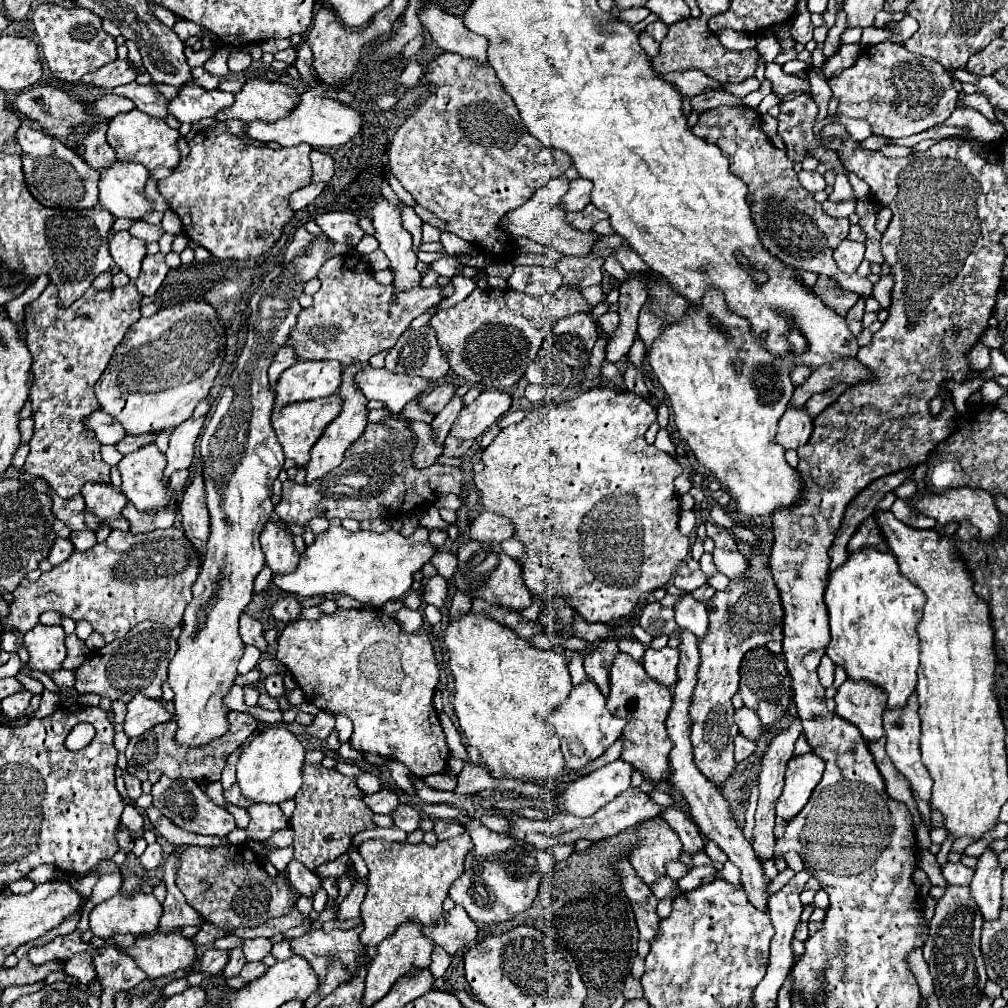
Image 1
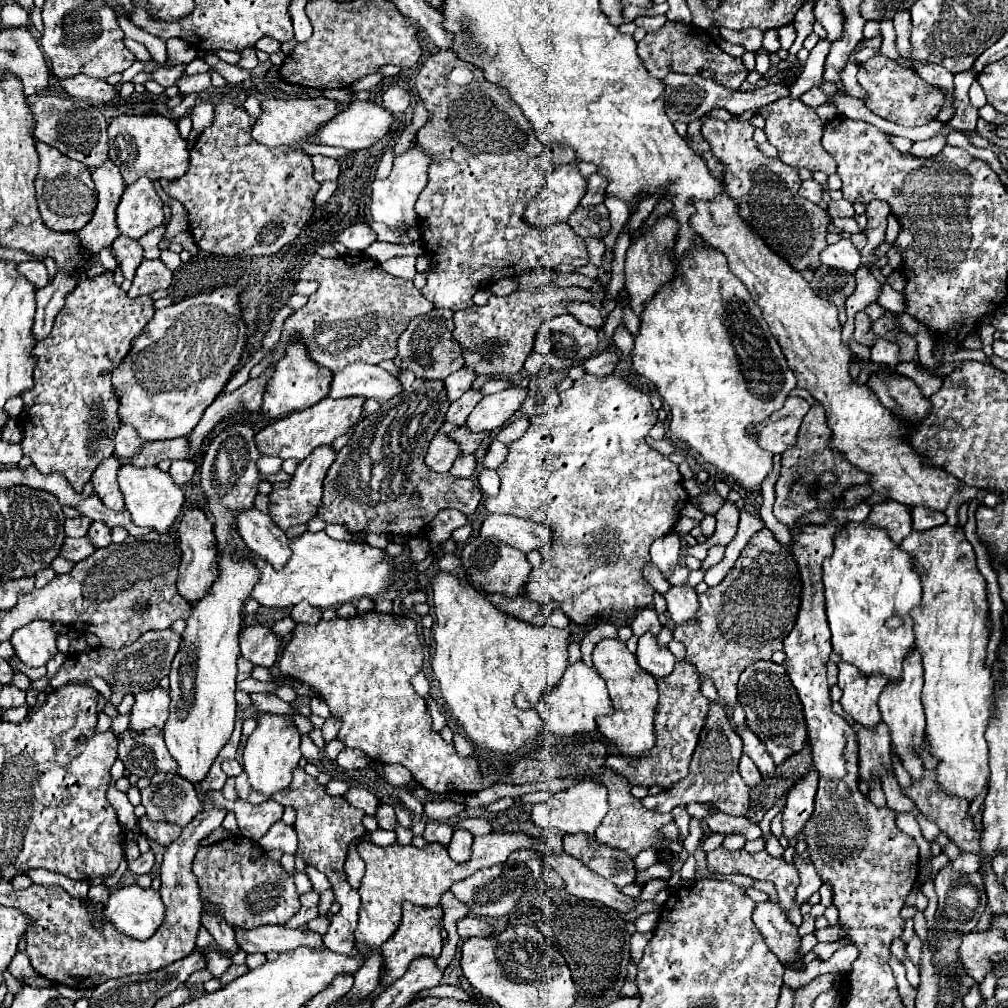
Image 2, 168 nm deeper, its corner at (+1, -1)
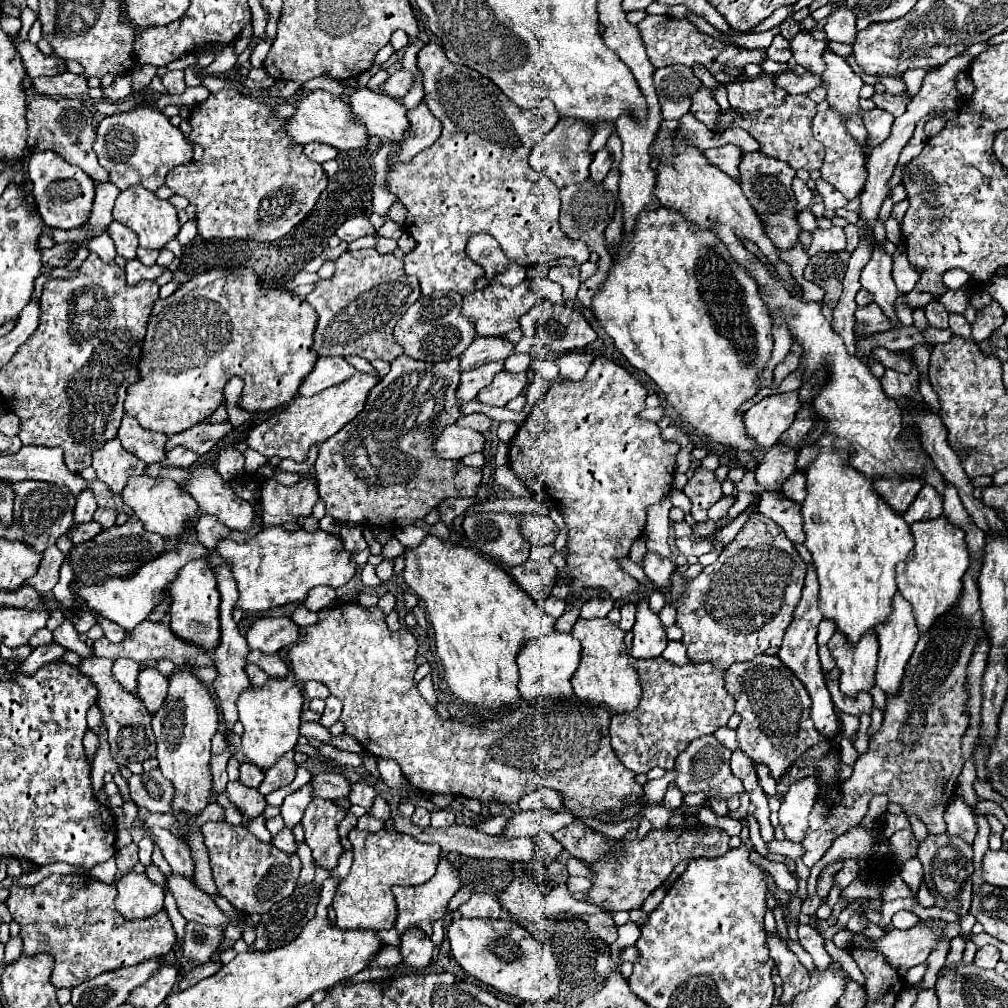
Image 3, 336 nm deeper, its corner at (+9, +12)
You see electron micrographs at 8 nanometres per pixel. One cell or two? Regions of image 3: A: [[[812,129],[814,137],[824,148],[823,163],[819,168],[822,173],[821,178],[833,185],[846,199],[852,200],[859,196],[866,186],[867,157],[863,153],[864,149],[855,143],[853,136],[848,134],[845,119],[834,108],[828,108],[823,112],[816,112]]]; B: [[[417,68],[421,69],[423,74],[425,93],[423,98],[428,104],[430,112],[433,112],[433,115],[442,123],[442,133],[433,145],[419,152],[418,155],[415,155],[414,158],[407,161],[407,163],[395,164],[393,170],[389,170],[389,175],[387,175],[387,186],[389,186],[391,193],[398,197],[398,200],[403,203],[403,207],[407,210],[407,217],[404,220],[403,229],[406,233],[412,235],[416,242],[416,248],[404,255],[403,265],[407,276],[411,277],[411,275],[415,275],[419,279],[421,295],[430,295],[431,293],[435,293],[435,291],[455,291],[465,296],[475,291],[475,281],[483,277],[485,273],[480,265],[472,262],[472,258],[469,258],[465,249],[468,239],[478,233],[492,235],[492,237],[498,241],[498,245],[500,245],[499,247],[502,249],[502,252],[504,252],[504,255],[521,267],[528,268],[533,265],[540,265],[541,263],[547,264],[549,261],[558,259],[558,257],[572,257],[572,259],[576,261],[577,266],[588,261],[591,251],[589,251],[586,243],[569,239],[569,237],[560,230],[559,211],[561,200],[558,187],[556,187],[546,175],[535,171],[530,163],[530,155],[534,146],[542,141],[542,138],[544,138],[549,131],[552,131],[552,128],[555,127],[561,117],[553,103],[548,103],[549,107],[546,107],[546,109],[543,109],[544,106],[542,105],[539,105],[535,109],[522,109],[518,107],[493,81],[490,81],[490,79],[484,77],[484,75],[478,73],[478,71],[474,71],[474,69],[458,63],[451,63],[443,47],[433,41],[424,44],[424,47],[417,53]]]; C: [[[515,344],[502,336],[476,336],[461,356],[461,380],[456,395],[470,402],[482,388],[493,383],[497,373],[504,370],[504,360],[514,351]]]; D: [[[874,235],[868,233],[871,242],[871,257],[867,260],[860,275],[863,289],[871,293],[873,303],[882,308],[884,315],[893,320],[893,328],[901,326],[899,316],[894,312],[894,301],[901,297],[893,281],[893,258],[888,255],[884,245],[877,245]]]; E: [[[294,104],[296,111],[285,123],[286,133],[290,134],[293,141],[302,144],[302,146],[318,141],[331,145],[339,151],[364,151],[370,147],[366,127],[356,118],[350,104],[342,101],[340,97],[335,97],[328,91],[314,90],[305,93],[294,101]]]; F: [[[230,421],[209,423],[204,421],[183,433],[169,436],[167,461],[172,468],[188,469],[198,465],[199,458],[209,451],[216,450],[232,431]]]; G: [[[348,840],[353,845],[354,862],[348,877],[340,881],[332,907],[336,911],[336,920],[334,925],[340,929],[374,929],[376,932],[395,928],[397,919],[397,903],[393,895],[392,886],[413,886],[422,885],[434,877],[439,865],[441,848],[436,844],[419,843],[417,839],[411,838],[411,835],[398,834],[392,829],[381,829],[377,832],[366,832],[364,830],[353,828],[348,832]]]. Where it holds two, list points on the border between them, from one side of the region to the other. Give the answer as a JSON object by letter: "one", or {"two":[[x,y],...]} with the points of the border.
{"A":"one","B":"one","C":{"two":[[503,361],[498,359],[489,360],[463,372]]},"D":"one","E":"one","F":{"two":[[167,450],[177,445],[183,445],[194,450],[200,456]]},"G":"one"}

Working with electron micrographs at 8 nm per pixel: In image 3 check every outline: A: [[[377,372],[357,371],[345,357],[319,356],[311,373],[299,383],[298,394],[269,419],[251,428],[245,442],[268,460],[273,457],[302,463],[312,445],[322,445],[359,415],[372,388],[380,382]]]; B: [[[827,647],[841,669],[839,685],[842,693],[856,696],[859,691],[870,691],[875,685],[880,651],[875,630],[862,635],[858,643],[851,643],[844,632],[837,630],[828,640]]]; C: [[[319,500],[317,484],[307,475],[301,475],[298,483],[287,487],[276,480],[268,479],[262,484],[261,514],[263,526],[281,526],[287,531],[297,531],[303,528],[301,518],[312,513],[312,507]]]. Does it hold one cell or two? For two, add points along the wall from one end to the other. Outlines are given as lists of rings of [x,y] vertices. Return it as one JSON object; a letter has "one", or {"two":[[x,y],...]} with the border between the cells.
{"A":{"two":[[356,372],[343,381],[328,386],[309,397],[298,394]]},"B":"one","C":"one"}

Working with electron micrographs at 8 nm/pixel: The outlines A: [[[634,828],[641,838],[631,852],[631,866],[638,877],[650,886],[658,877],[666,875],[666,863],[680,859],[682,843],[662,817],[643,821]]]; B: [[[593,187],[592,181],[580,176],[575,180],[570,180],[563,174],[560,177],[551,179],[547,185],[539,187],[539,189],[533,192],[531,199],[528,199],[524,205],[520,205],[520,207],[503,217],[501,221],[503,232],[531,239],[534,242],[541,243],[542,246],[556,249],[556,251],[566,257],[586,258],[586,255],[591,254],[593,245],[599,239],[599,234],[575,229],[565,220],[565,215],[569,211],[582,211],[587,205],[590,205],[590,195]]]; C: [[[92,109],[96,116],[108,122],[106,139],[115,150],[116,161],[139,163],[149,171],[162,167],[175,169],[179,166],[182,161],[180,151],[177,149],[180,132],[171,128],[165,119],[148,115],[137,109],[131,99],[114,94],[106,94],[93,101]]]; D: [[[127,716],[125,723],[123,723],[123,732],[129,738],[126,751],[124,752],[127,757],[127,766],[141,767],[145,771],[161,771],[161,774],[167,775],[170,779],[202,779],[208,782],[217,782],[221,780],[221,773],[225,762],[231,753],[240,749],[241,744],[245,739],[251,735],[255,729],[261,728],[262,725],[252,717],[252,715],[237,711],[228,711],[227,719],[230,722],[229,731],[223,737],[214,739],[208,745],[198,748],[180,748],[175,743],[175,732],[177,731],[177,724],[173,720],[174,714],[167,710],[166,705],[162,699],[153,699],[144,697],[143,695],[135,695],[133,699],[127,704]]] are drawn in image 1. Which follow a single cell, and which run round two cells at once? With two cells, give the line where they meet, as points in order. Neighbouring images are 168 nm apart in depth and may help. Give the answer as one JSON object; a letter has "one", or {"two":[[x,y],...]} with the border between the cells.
{"A":"one","B":{"two":[[570,180],[561,203],[567,212]]},"C":{"two":[[135,108],[126,112],[119,112],[107,121]]},"D":{"two":[[172,720],[155,724],[138,736],[130,738]]}}

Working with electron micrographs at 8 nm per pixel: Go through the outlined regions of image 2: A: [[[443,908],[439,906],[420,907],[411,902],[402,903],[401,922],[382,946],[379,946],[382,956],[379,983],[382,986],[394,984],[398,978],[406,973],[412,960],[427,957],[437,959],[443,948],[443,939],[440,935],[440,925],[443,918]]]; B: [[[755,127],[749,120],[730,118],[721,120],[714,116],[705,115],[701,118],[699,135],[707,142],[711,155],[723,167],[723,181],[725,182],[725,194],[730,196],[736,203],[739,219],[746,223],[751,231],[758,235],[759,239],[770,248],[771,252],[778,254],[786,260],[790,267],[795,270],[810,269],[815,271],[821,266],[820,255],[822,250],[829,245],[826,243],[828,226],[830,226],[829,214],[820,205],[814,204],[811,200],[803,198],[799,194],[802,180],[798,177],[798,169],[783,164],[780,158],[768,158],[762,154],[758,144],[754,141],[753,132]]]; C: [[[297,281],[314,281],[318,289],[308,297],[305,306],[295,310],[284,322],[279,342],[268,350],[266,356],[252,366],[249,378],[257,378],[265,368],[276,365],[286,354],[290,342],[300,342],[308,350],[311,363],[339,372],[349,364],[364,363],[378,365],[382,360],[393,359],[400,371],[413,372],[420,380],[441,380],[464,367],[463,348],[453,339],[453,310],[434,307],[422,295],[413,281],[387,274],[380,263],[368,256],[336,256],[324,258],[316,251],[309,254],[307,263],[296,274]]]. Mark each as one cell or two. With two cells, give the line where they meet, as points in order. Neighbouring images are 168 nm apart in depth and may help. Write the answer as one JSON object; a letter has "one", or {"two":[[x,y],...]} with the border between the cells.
{"A":"one","B":"one","C":{"two":[[434,307],[426,313],[417,315],[399,334],[396,339],[396,355],[392,358]]}}

